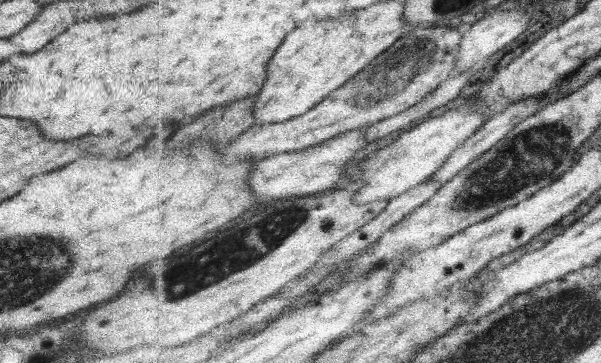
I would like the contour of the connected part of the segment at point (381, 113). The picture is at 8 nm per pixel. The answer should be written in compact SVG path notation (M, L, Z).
M410 28L387 51L356 74L343 87L299 118L280 123L253 125L223 149L228 163L239 159L261 160L274 154L303 151L344 132L367 128L405 112L453 76L463 35L453 28Z

